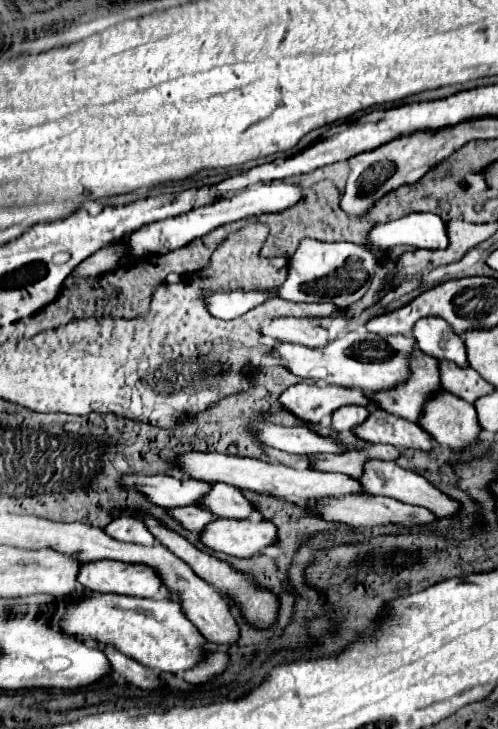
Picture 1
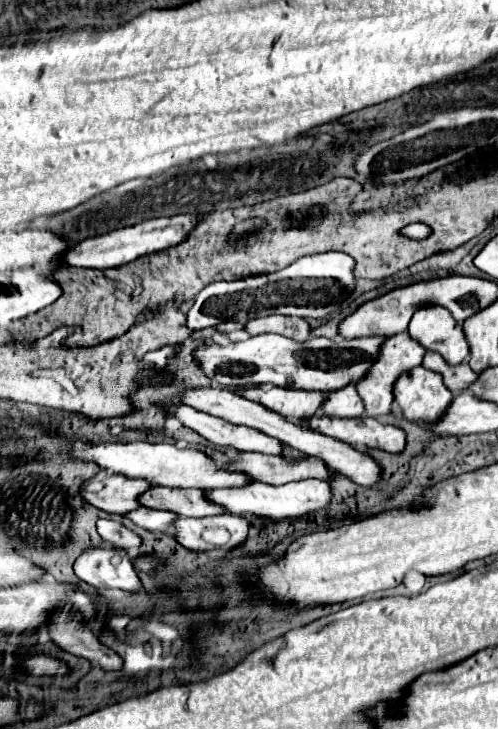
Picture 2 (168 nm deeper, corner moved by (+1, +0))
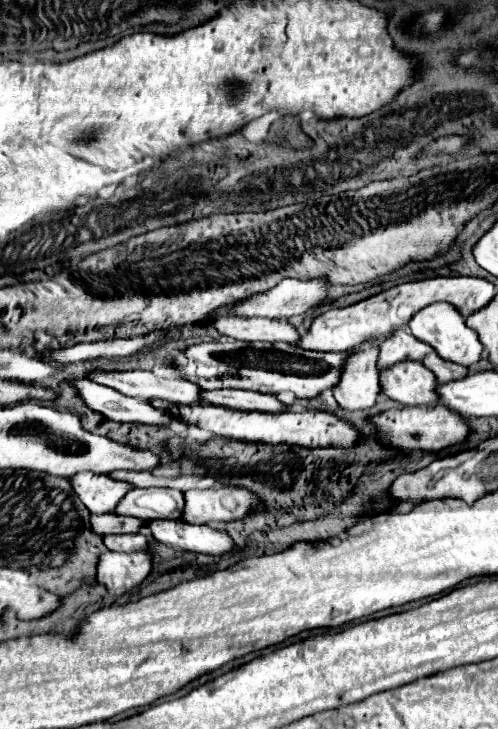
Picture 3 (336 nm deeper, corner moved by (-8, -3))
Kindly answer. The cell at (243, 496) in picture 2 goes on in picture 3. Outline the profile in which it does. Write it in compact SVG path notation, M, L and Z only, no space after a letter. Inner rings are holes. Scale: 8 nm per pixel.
M246 488L188 490L184 496L186 508L182 518L190 524L206 524L214 528L226 528L228 522L244 520L266 508L264 500Z

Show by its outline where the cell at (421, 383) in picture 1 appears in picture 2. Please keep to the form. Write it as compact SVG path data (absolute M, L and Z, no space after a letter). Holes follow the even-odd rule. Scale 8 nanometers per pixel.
M397 333L395 337L387 337L383 341L383 349L379 351L379 357L375 359L375 365L367 371L367 377L363 381L357 381L357 391L365 403L365 411L369 417L389 417L391 415L391 405L393 405L393 383L397 377L415 365L421 365L425 355L425 349L411 339L409 333Z

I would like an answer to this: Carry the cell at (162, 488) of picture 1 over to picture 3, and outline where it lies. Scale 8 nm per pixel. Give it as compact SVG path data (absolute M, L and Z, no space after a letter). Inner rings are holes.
M84 472L82 476L72 476L72 488L80 496L82 504L92 514L114 512L116 504L130 492L134 486L128 482L114 480L110 476L98 476Z

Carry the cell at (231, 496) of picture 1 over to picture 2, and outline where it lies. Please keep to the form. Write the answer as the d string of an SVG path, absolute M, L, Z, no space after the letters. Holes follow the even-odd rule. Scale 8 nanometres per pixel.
M151 487L143 497L139 497L139 505L147 509L171 511L179 517L207 517L221 515L223 509L205 499L201 489L169 489L169 487Z

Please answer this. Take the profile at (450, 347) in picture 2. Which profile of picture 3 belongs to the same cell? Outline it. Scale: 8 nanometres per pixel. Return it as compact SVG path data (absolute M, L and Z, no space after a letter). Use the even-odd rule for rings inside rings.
M432 304L428 308L422 308L410 320L408 326L410 326L410 332L418 340L430 344L444 360L450 360L450 362L456 362L456 364L462 364L462 366L470 366L476 360L480 360L482 344L480 344L476 332L466 326L464 316L460 316L460 312L456 312L456 308L452 308L450 304Z

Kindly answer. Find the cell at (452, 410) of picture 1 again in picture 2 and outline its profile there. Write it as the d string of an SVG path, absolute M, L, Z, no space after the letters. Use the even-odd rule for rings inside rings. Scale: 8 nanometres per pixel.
M421 365L403 373L399 381L395 381L393 397L405 417L413 423L435 423L453 399L439 373L431 373Z

